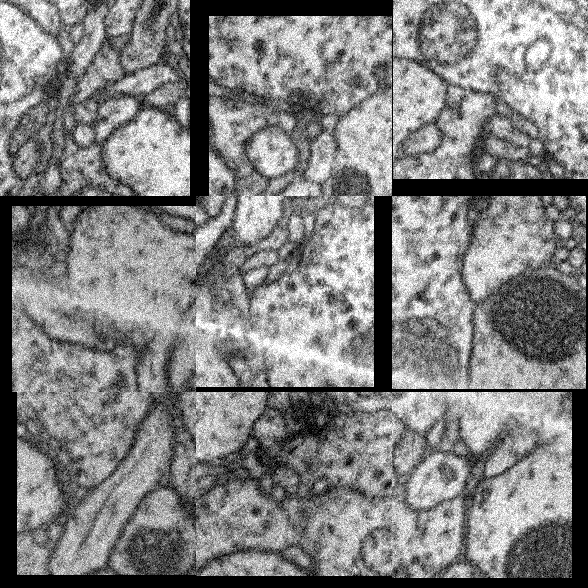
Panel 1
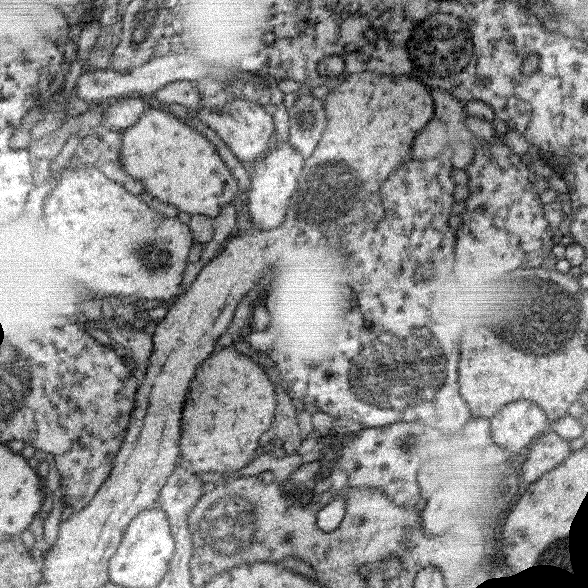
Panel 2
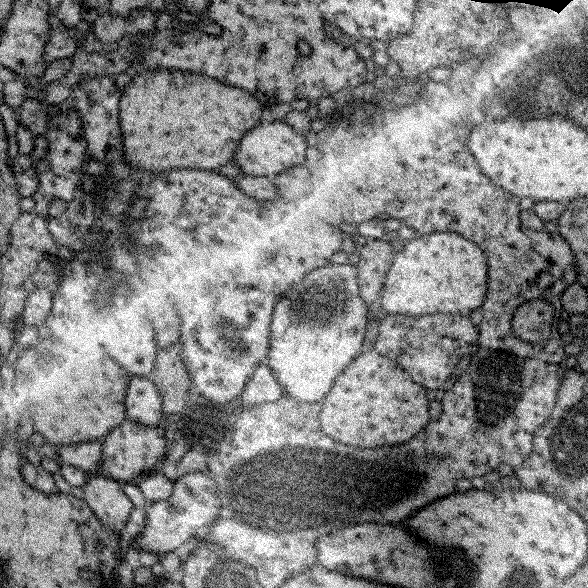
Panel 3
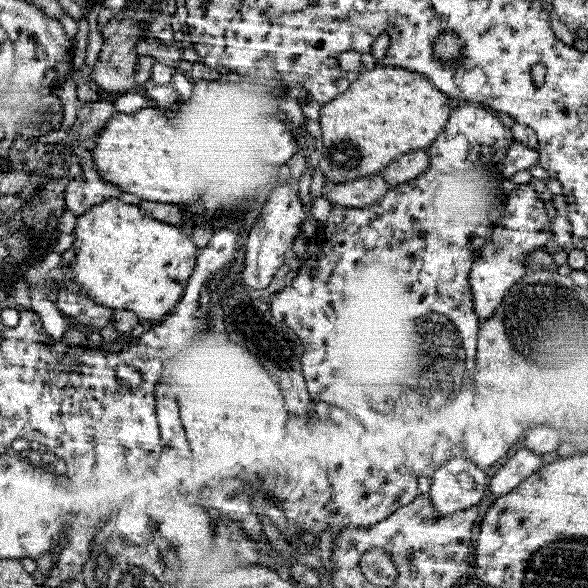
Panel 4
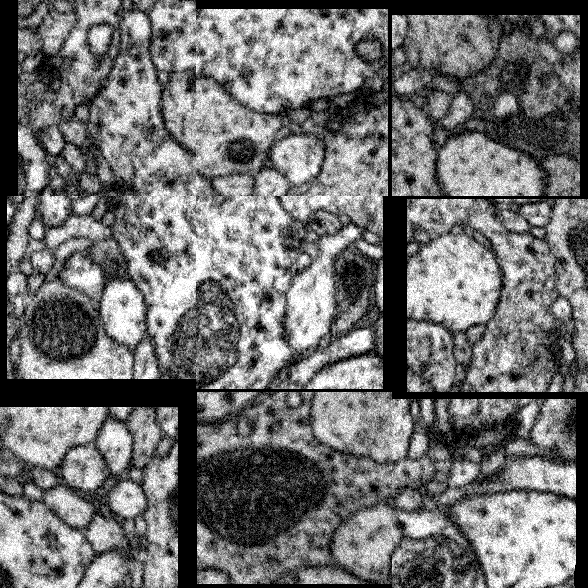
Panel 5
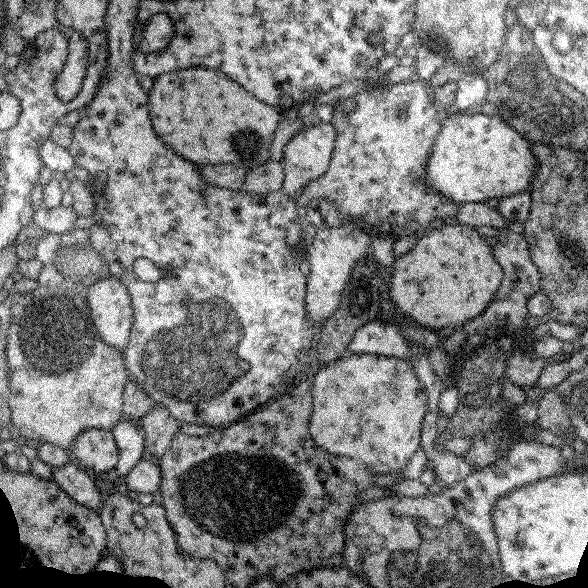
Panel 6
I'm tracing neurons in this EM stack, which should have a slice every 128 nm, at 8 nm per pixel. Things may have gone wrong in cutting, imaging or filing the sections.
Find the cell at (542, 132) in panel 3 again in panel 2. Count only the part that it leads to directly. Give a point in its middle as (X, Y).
(179, 166)

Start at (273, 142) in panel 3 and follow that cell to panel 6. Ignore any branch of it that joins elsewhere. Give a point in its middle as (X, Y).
(307, 157)

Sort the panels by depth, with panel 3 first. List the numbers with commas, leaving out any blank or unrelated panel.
3, 5, 6, 4, 1, 2

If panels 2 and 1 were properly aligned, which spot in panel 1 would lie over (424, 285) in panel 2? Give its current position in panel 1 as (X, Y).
(430, 283)

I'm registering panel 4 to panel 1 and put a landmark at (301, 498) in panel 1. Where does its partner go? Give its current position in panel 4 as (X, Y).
(299, 514)

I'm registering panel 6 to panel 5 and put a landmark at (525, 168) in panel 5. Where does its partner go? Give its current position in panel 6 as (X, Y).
(534, 154)

